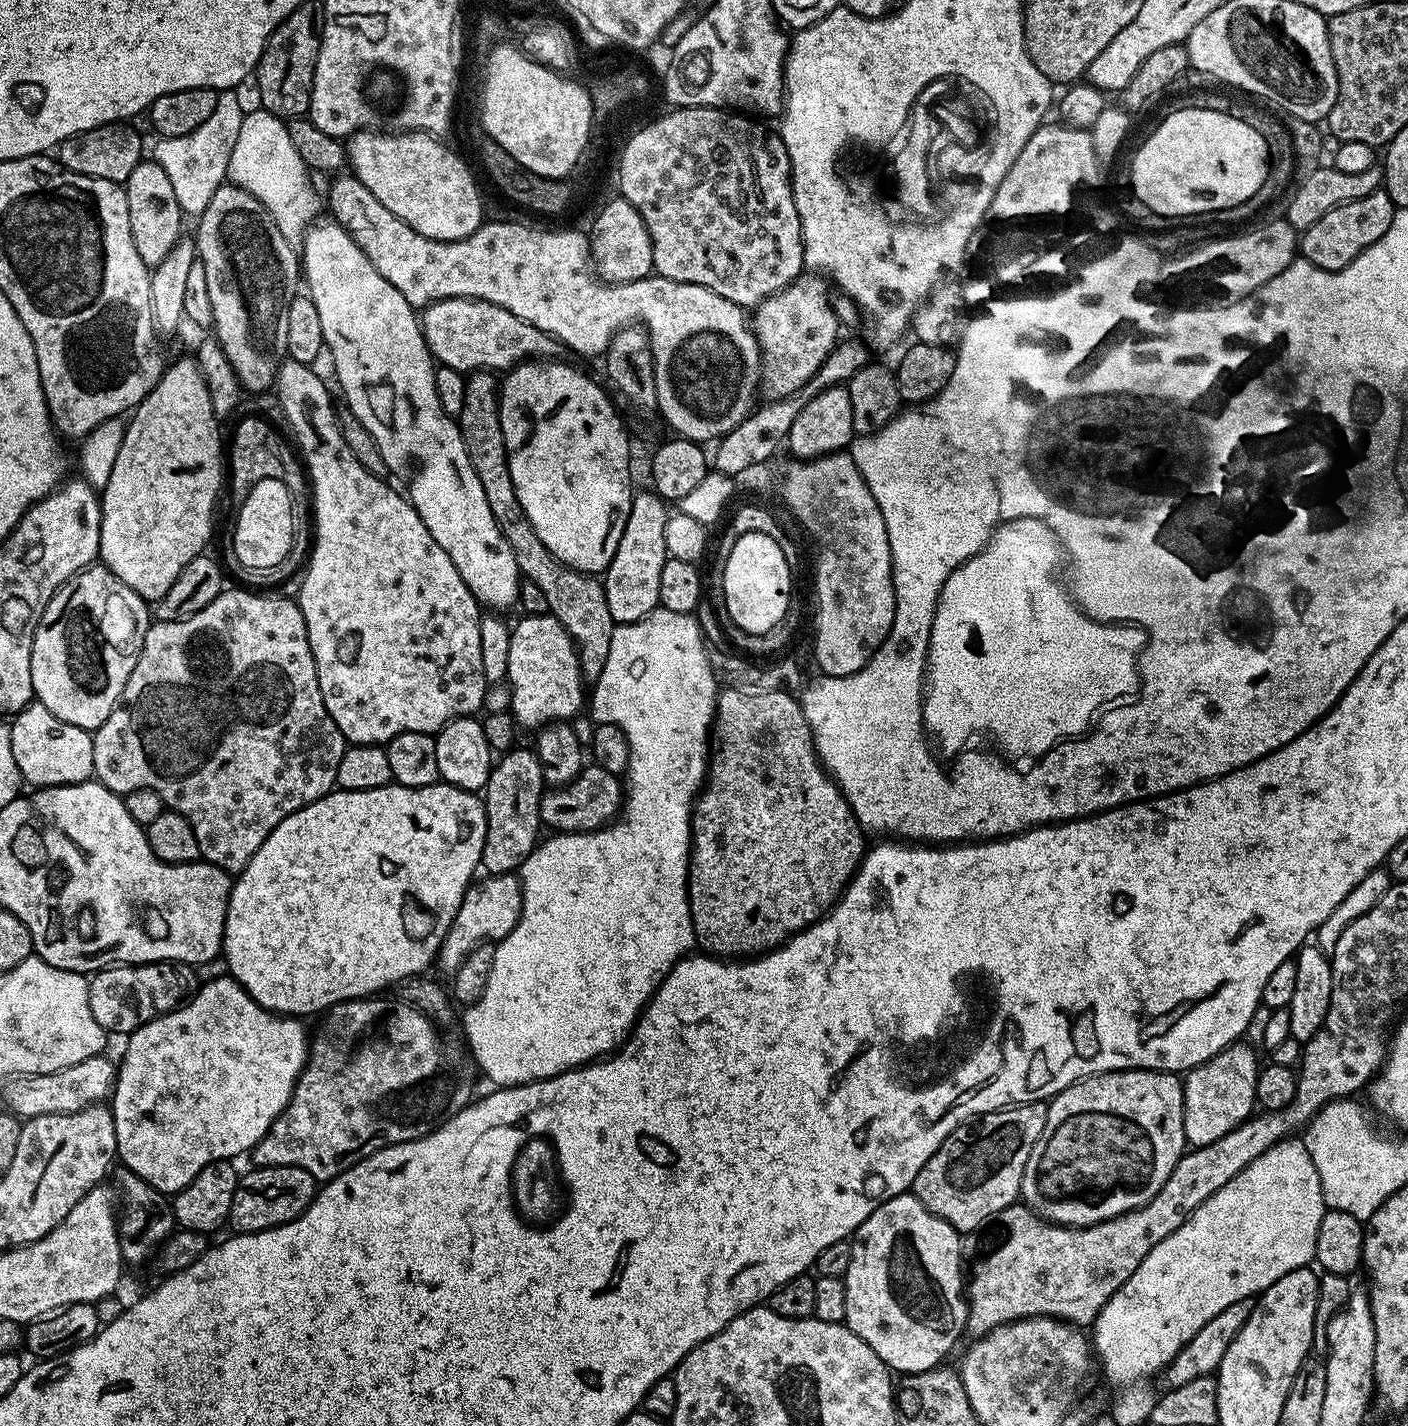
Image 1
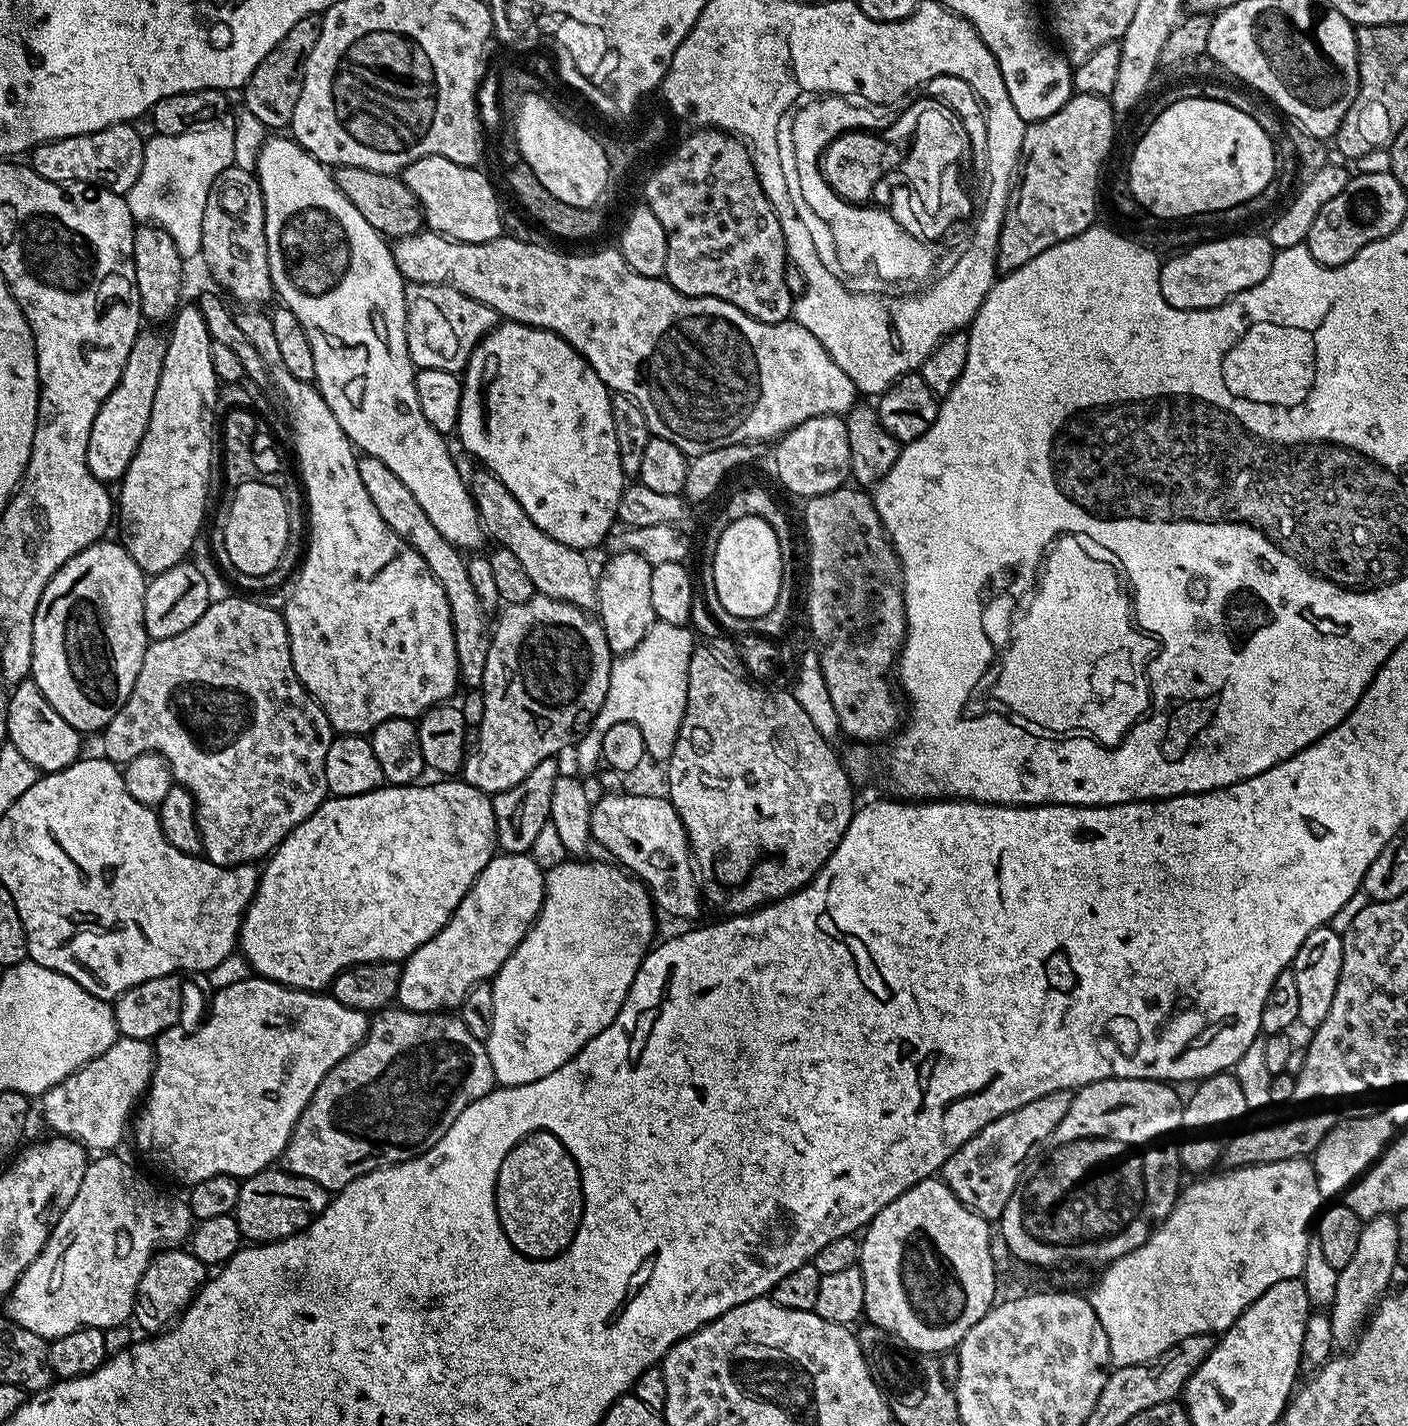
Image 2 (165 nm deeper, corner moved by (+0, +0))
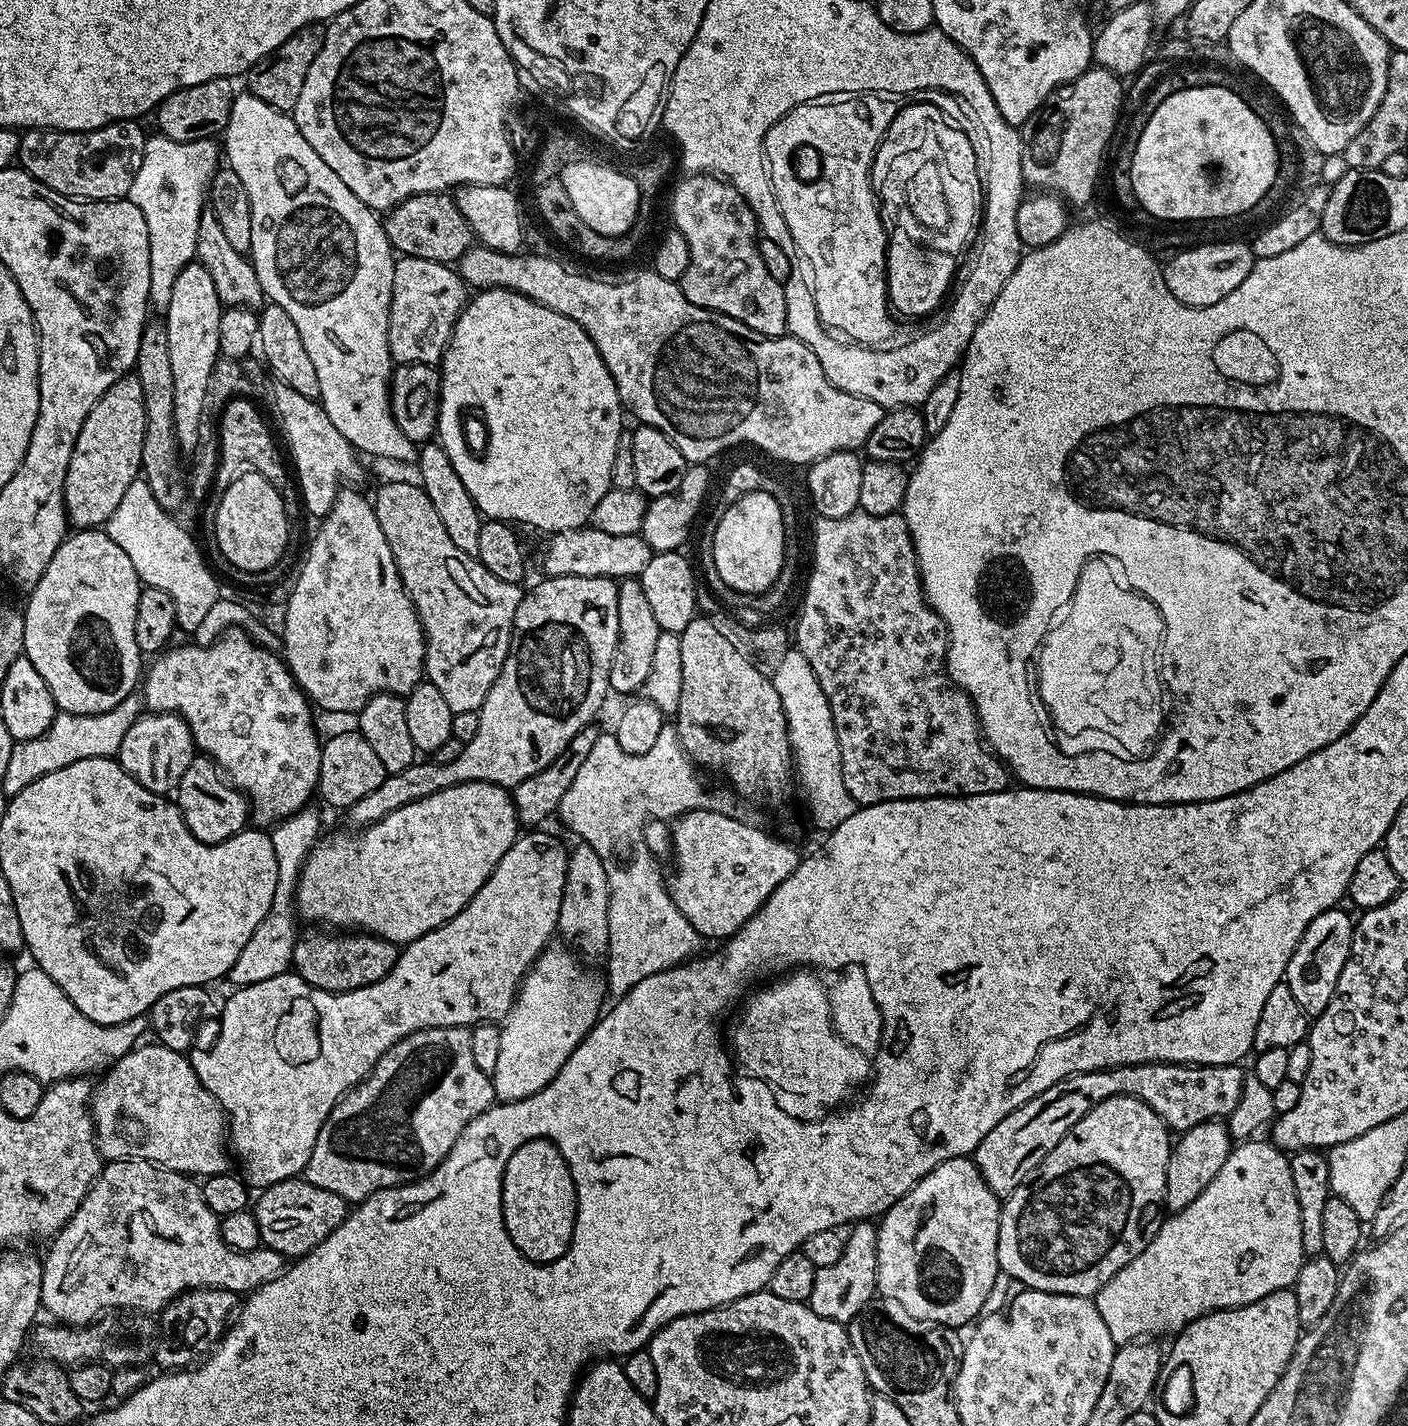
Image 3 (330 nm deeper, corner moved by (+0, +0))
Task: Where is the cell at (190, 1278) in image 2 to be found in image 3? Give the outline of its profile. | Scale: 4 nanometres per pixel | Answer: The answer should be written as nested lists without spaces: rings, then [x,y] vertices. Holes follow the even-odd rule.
[[[190,1288],[172,1299],[158,1313],[160,1341],[154,1348],[154,1364],[160,1367],[157,1369],[184,1370],[195,1365],[198,1358],[211,1353],[214,1346],[219,1345],[230,1323],[230,1317],[237,1308],[237,1293],[228,1292],[224,1288]]]

